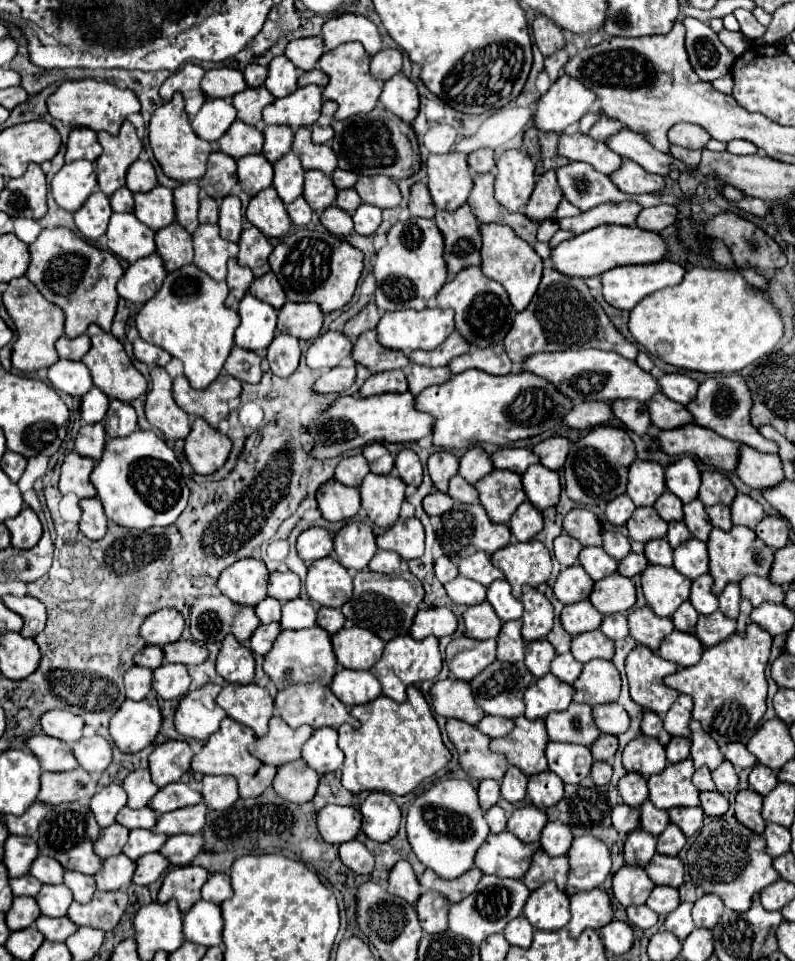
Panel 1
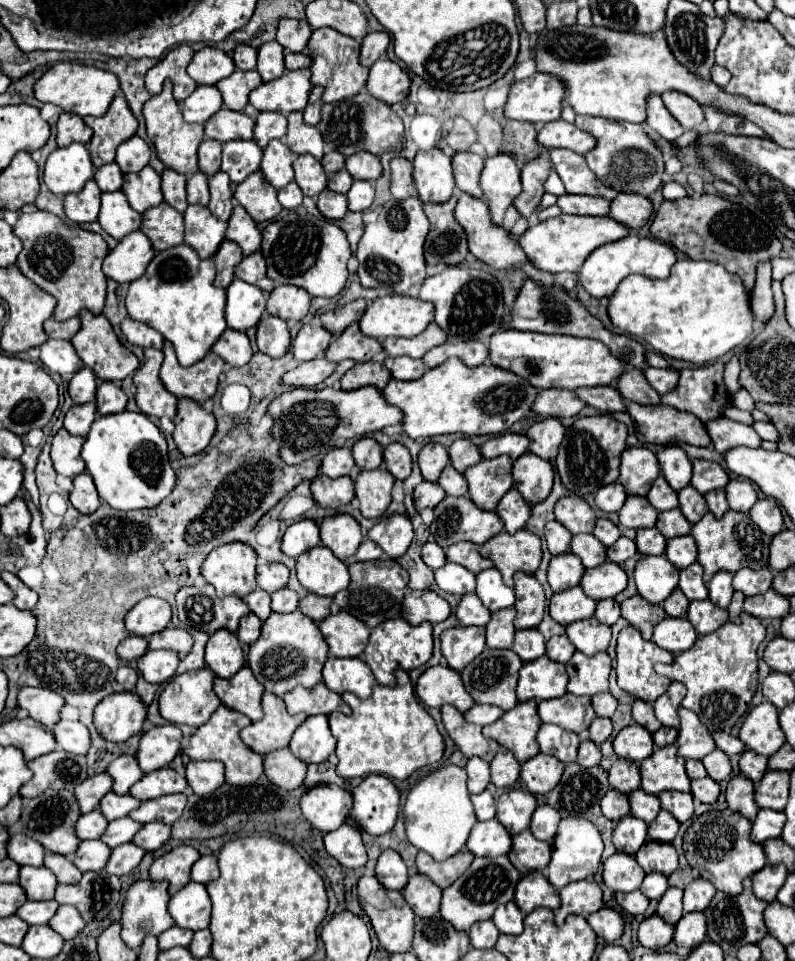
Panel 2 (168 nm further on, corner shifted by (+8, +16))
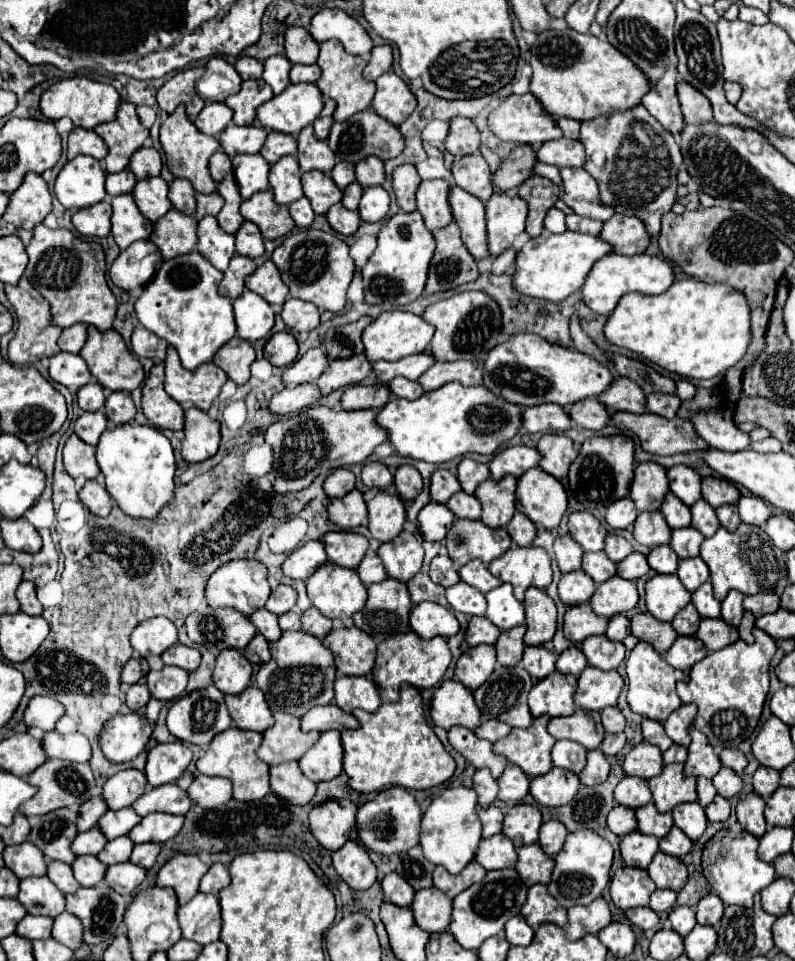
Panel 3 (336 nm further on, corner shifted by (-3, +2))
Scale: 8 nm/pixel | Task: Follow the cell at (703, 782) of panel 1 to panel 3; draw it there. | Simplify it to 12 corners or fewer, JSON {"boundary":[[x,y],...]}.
{"boundary":[[698,778],[698,802],[708,806],[714,800],[712,780]]}

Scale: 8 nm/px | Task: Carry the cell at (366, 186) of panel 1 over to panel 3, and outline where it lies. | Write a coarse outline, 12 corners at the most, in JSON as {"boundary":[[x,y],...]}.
{"boundary":[[380,158],[356,164],[356,180],[368,188],[386,178]]}

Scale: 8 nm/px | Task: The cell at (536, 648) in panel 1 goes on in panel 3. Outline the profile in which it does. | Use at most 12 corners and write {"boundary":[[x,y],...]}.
{"boundary":[[526,646],[522,666],[534,680],[552,674],[548,646]]}

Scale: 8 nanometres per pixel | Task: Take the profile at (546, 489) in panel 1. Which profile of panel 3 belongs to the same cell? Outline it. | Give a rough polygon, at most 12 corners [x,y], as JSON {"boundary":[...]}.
{"boundary":[[540,468],[518,478],[516,508],[540,528],[566,512],[564,486]]}

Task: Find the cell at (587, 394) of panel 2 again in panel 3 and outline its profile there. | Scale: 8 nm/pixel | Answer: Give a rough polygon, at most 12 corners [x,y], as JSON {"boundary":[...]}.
{"boundary":[[598,398],[566,410],[574,424],[600,430],[610,414]]}

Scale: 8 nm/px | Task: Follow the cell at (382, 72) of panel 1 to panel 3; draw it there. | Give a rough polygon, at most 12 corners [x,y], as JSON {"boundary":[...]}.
{"boundary":[[374,46],[364,68],[366,80],[376,80],[392,66],[392,46]]}

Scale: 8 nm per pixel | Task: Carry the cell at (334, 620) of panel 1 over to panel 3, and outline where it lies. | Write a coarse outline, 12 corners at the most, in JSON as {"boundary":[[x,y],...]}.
{"boundary":[[314,606],[302,612],[302,630],[324,638],[332,620]]}

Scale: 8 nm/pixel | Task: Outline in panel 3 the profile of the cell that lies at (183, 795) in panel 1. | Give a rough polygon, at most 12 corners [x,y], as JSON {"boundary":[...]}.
{"boundary":[[162,784],[134,804],[138,816],[186,814],[190,798],[176,784]]}

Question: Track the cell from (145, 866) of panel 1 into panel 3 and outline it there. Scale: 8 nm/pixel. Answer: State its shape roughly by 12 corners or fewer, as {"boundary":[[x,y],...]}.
{"boundary":[[132,862],[108,866],[104,882],[130,896],[146,876]]}

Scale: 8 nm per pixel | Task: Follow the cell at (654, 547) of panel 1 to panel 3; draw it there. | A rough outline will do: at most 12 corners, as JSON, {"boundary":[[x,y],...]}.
{"boundary":[[656,546],[648,564],[658,574],[674,574],[678,556],[670,546]]}

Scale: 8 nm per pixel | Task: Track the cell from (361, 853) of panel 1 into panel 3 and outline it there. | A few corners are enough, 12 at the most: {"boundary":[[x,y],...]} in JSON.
{"boundary":[[348,840],[332,852],[338,876],[354,890],[376,882],[368,850]]}

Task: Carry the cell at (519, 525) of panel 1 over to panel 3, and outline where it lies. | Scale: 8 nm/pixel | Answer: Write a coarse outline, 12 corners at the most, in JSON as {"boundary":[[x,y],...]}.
{"boundary":[[516,512],[508,534],[518,546],[532,546],[536,526]]}

